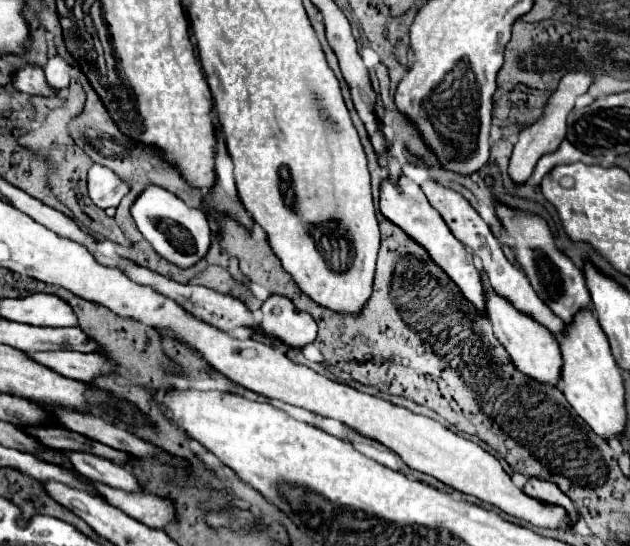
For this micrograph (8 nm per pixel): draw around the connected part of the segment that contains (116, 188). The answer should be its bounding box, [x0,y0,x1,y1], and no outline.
[88,163,130,209]

